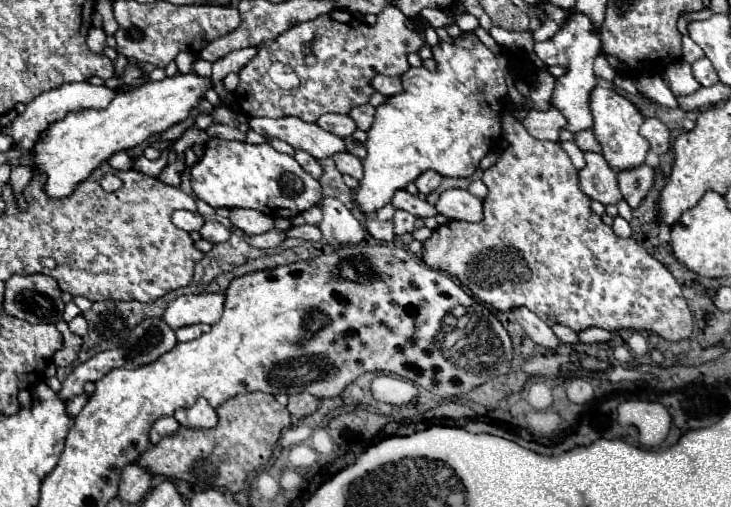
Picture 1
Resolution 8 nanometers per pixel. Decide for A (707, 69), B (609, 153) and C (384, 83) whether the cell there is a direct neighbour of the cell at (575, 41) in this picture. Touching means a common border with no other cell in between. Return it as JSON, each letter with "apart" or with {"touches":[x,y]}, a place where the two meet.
{"A":"apart","B":{"touches":[589,105]},"C":"apart"}

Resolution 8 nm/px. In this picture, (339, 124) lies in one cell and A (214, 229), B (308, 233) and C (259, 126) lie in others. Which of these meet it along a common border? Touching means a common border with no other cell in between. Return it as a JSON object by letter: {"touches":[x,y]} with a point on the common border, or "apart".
{"A":"apart","B":"apart","C":{"touches":[328,131]}}

